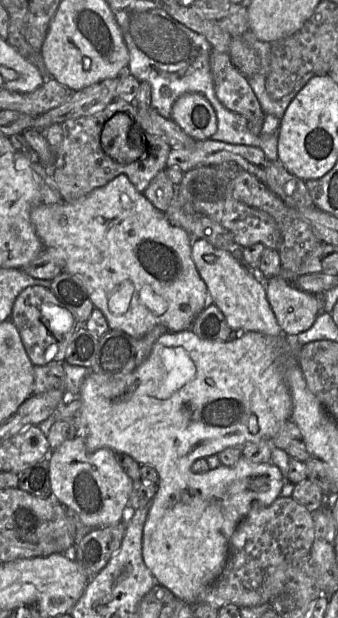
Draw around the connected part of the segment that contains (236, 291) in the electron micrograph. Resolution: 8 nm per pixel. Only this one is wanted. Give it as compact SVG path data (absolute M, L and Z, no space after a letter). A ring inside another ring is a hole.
M203 238L192 241L191 254L197 271L207 286L210 302L219 308L234 332L256 331L272 337L287 336L277 323L267 300L265 284L261 279L263 275L259 269L242 266L231 252L215 248Z

